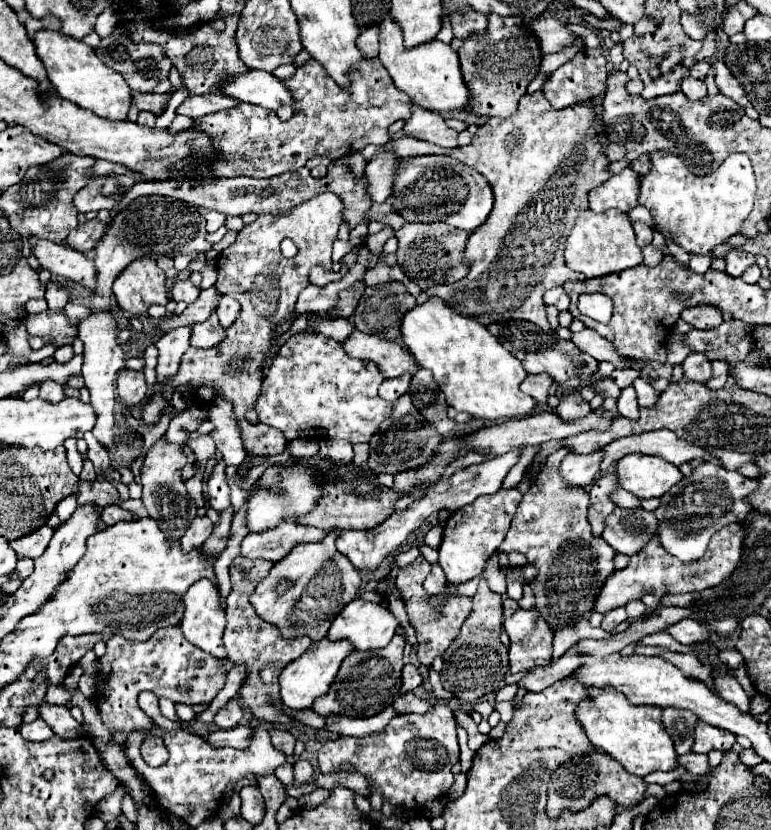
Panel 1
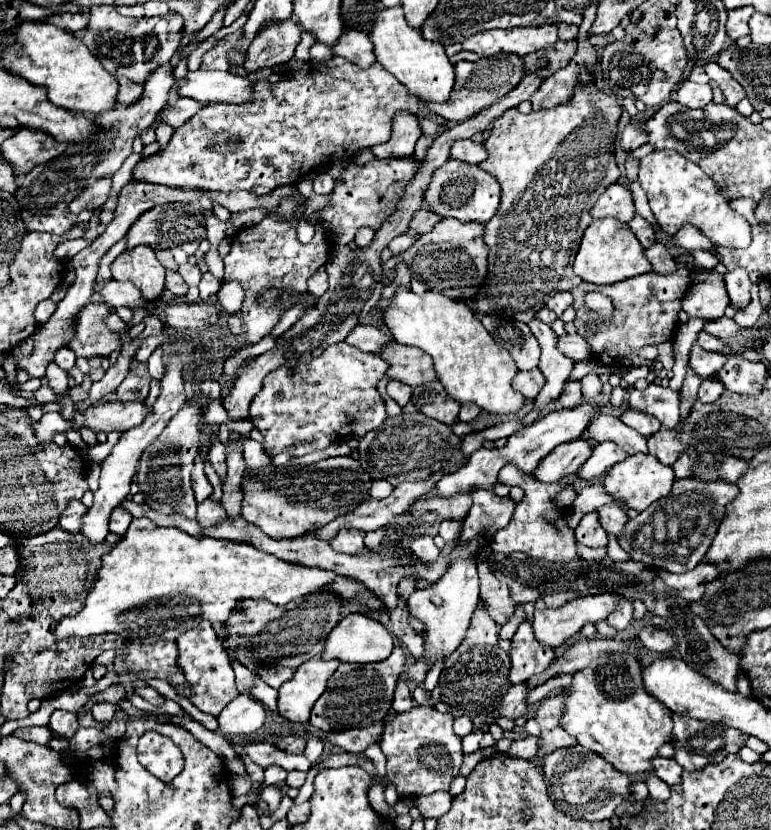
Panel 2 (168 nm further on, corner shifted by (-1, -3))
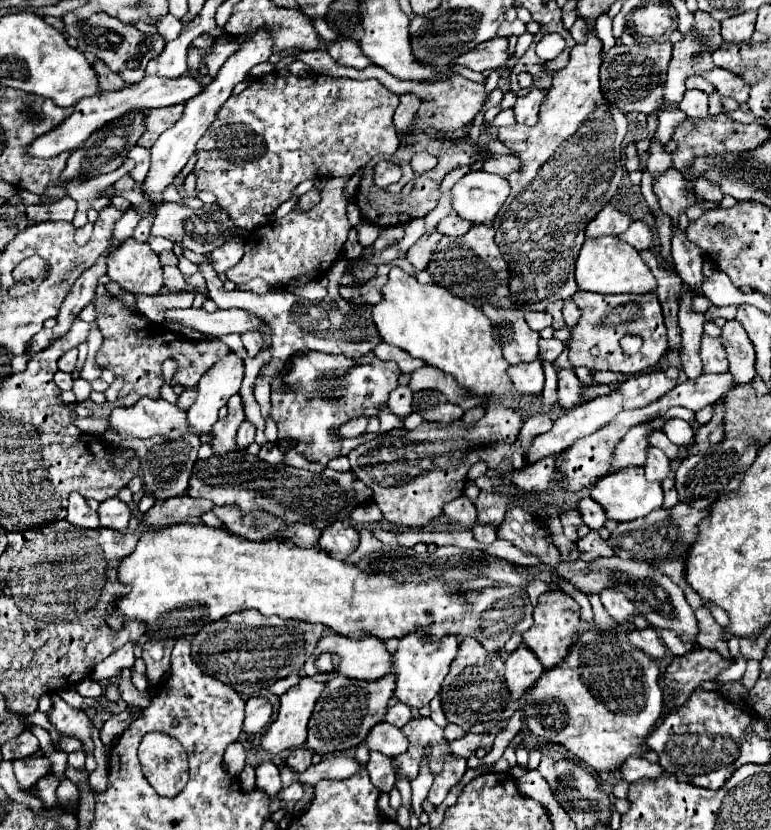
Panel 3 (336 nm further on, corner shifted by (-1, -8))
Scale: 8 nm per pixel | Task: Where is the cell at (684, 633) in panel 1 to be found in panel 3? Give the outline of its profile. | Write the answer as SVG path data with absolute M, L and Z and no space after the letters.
M645 628L645 630L633 630L631 634L629 634L629 640L631 640L631 644L633 646L637 646L639 650L643 650L647 656L651 656L653 660L657 660L657 658L663 658L663 654L665 654L665 644L661 642L661 638L659 638L659 634L657 634L657 630L655 628Z

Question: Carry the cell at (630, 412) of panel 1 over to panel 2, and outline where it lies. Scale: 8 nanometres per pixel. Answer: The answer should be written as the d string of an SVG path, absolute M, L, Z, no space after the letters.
M625 409L621 413L621 421L625 425L629 425L631 429L639 431L643 437L651 437L651 435L655 435L661 429L661 425L659 425L659 421L655 421L655 417L643 415L643 413L633 411L633 409Z

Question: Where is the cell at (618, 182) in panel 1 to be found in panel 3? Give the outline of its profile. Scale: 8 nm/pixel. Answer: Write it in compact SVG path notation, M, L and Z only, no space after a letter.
M607 204L589 224L587 224L587 238L593 238L593 236L619 236L623 234L629 224L633 220L625 214L621 214L613 204Z

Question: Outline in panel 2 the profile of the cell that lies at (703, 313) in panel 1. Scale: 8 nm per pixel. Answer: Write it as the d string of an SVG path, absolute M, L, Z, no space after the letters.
M679 253L675 255L675 261L691 265L691 271L697 273L695 285L691 285L691 293L683 297L683 311L689 317L703 317L707 321L723 317L723 311L729 305L727 289L723 285L723 275L695 265L691 253Z

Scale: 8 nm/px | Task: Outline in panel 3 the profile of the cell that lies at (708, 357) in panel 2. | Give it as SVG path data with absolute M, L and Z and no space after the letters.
M703 334L701 338L701 360L703 360L703 372L727 372L729 362L723 354L723 346L719 338L711 338Z

